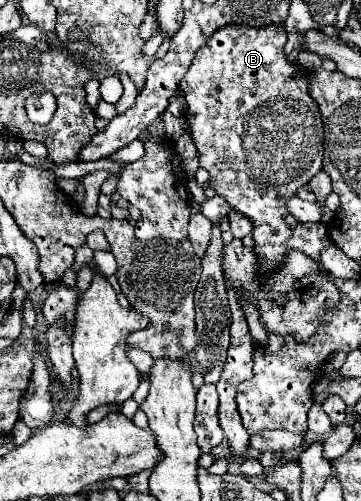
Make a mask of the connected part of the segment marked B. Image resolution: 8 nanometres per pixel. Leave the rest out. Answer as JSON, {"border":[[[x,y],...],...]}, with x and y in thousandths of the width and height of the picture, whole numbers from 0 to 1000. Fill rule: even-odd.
{"border":[[[657,46],[607,54],[568,94],[546,102],[524,142],[496,166],[518,202],[512,242],[546,289],[557,333],[584,349],[579,369],[640,409],[640,417],[662,421],[701,445],[701,505],[712,509],[712,561],[723,565],[789,529],[801,501],[834,501],[850,513],[889,521],[889,501],[917,489],[906,449],[834,445],[795,417],[795,401],[823,385],[823,377],[850,369],[861,353],[889,341],[895,246],[878,206],[867,206],[850,182],[856,142],[795,122],[784,106],[789,86],[795,70],[756,62],[756,54],[712,58]]]}

